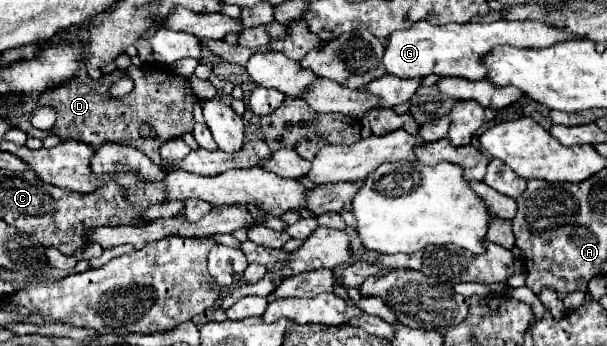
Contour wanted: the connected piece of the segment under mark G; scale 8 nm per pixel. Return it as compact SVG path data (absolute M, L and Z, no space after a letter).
M418 21L408 29L400 29L388 35L386 51L384 51L384 67L386 73L416 79L426 75L438 77L462 77L468 81L478 81L486 77L486 69L478 57L488 53L494 45L510 43L514 47L542 47L554 45L554 41L574 39L572 33L562 33L560 29L550 29L550 25L526 23L518 25L518 21L496 21L496 23L446 23L446 25L430 25L428 21Z

